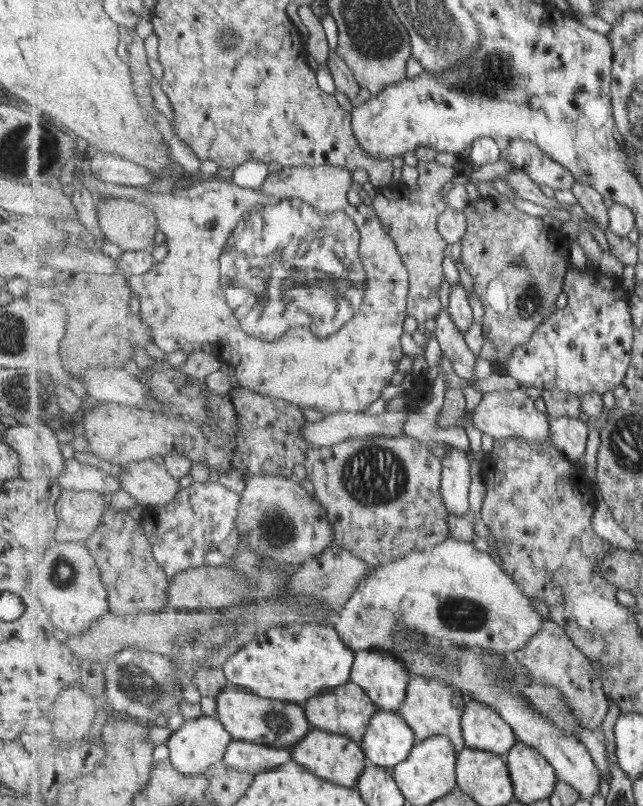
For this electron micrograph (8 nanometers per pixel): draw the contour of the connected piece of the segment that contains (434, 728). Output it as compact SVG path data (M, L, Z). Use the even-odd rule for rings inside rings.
M413 674L409 681L406 701L397 712L405 717L409 726L416 732L417 742L427 740L431 736L445 735L451 737L457 752L461 752L466 747L462 720L467 701L462 690L455 685L449 685L445 679Z

